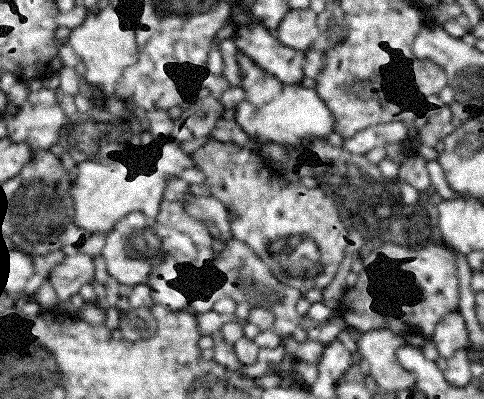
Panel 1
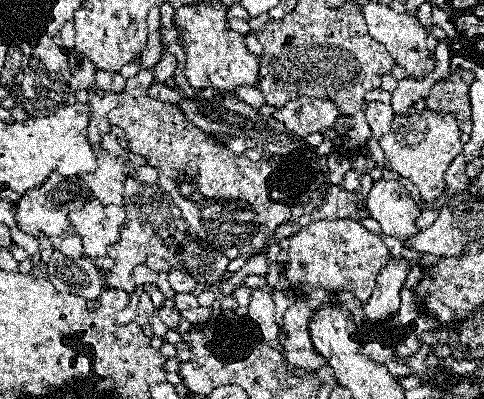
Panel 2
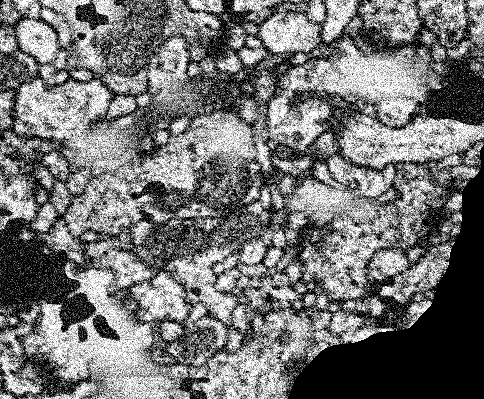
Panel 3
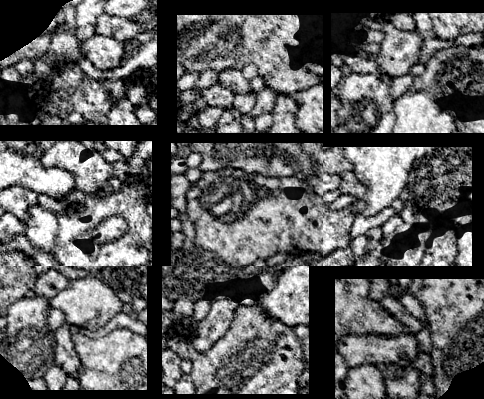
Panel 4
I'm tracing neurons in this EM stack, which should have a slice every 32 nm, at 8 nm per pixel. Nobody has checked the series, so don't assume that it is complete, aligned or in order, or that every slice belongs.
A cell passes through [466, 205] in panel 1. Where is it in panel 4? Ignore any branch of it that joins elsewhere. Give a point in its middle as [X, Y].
[89, 303]

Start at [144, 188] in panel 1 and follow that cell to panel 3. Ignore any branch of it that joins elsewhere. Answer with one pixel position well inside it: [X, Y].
[63, 340]

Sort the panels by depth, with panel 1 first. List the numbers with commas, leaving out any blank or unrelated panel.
1, 4, 2, 3

